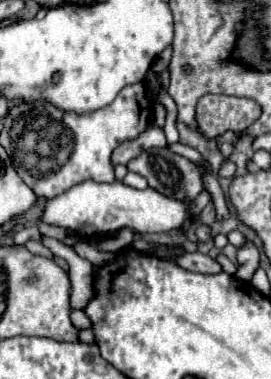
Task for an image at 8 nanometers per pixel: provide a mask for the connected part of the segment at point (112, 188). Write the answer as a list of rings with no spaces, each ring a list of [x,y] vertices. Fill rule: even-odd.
[[[84,181],[72,187],[70,191],[66,191],[64,195],[50,199],[44,211],[44,221],[50,225],[72,229],[84,239],[100,233],[112,233],[122,227],[132,227],[138,233],[168,233],[172,229],[182,229],[188,217],[192,217],[190,211],[192,211],[192,203],[166,197],[152,187],[140,191],[124,185],[122,181],[114,181],[114,183]]]

